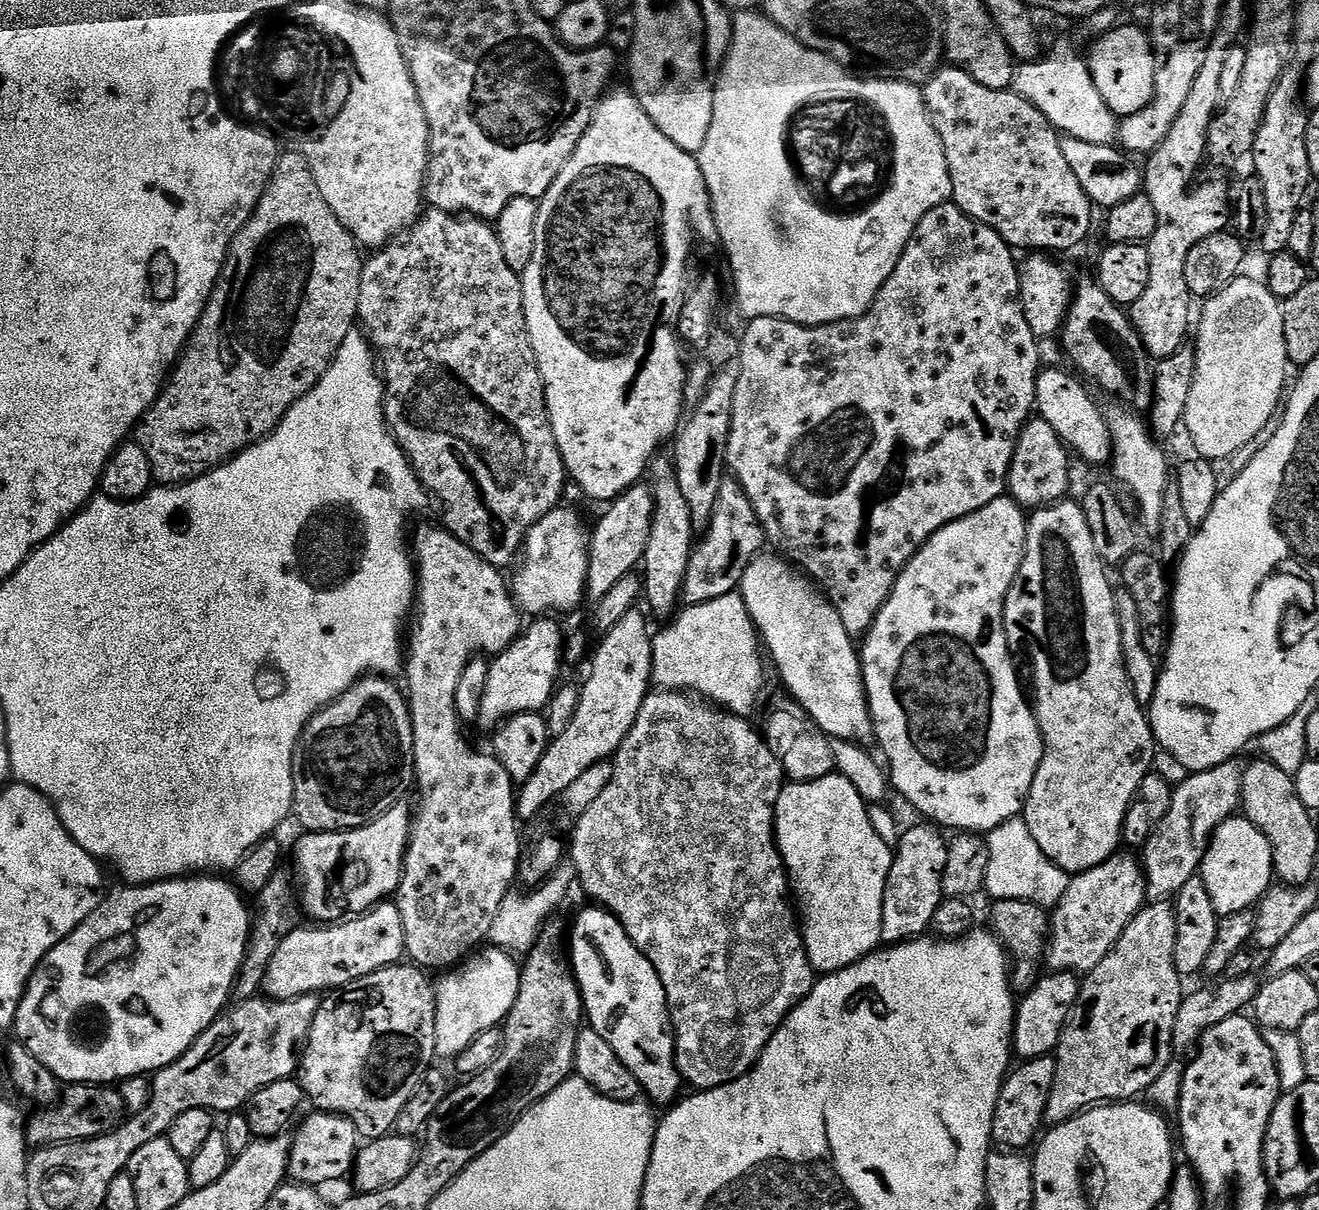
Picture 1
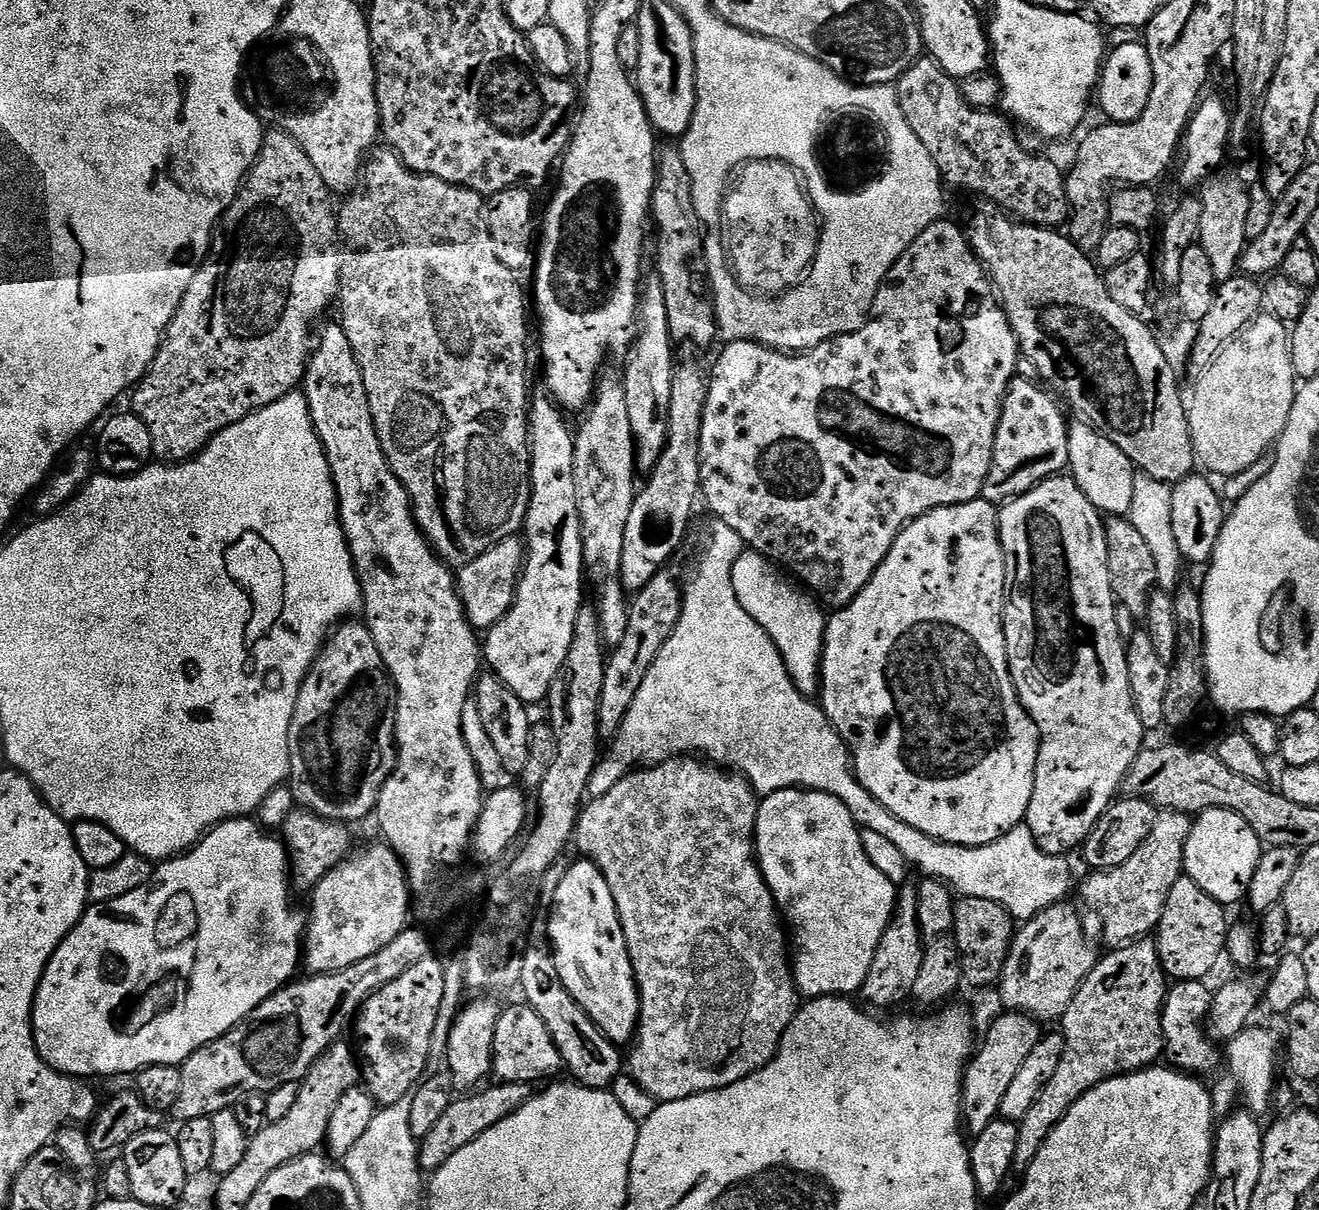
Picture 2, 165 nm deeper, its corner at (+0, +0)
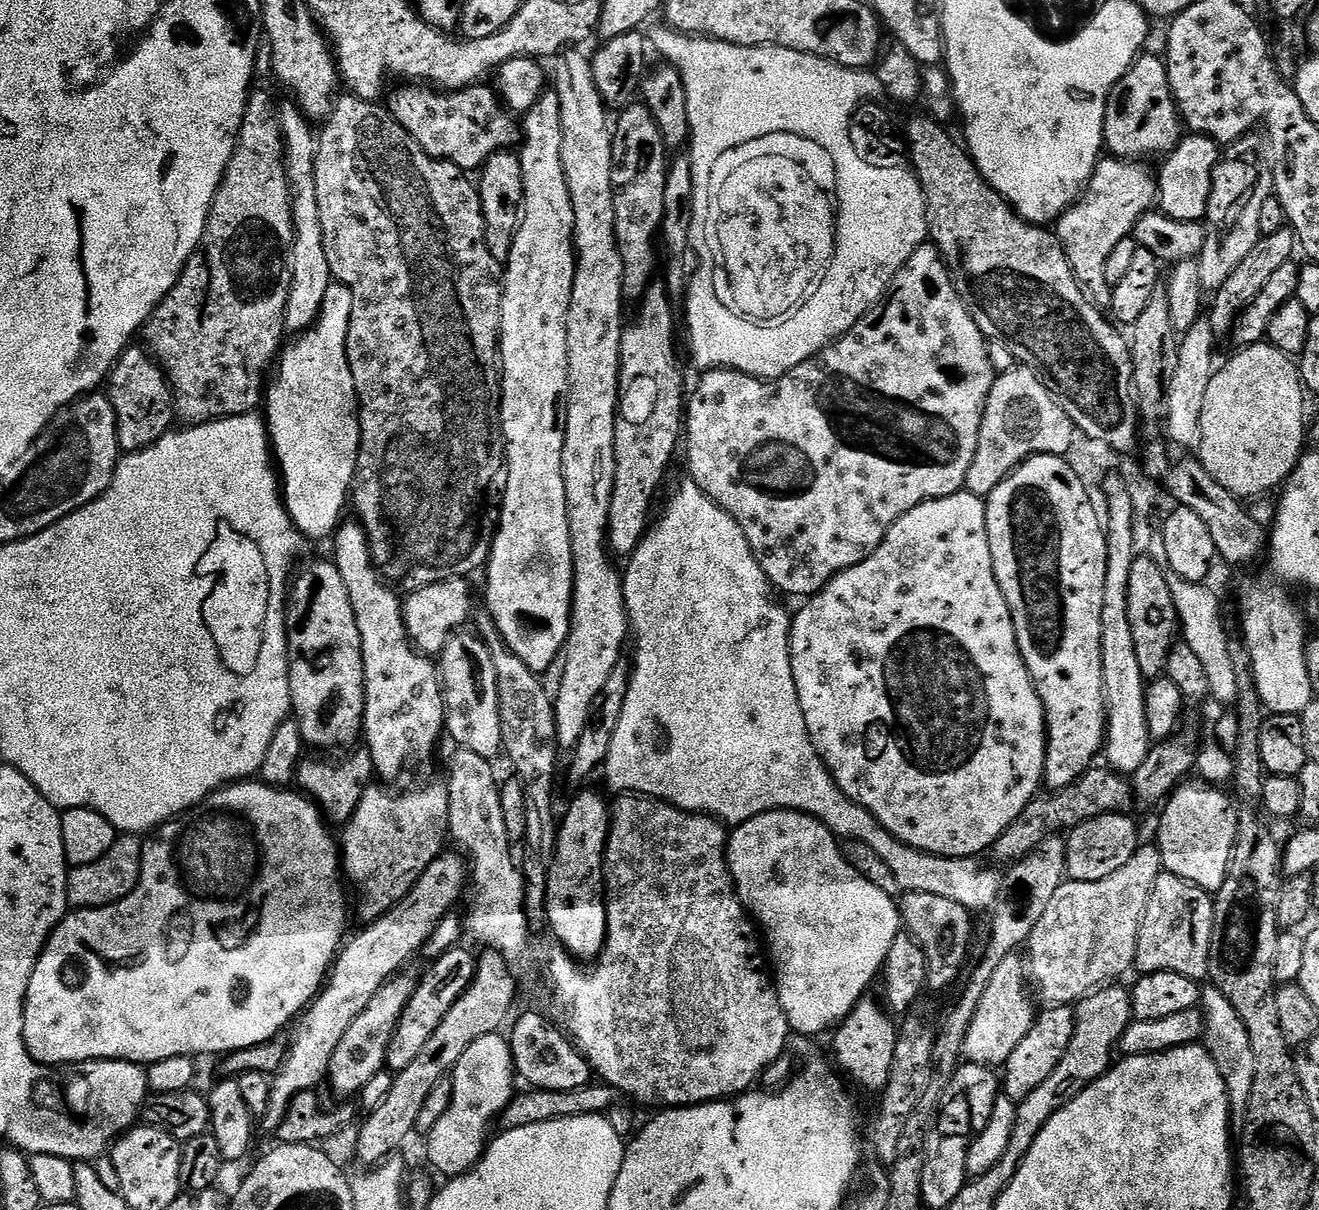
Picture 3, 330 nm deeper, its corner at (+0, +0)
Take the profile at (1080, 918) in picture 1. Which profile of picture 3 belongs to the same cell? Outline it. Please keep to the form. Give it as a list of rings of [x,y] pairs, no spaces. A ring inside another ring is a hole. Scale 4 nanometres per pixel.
[[[1019,955],[1007,956],[998,965],[990,986],[986,986],[986,995],[974,1014],[974,1022],[970,1024],[970,1034],[966,1034],[964,1054],[971,1063],[1002,1066],[1010,1054],[1014,1054],[1014,1046],[1018,1046],[1018,1042],[1030,1034],[1030,1026],[1036,1021],[1038,1012],[1032,1009],[1027,991],[1025,961]]]

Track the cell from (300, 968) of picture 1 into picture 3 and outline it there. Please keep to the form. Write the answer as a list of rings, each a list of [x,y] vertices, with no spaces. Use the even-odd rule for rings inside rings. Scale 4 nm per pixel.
[[[380,782],[369,784],[362,794],[362,802],[358,802],[358,810],[354,810],[352,819],[342,828],[342,872],[350,884],[352,879],[352,884],[356,887],[356,896],[360,901],[357,904],[355,901],[354,908],[355,911],[356,908],[360,911],[365,925],[373,924],[395,904],[402,902],[402,898],[406,898],[418,878],[422,878],[426,866],[439,858],[450,840],[450,798],[447,783],[424,784],[421,788],[410,789],[409,792],[391,792],[388,788],[391,787]]]

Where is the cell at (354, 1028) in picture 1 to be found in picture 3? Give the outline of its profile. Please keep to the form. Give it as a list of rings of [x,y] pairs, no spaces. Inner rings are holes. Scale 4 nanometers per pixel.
[[[457,946],[427,965],[428,973],[419,977],[414,994],[402,1014],[390,1044],[387,1067],[393,1073],[406,1070],[406,1066],[414,1062],[414,1057],[422,1054],[422,1046],[430,1042],[430,1034],[434,1034],[442,1018],[450,1014],[450,1006],[454,1006],[454,1002],[458,1002],[458,998],[462,998],[462,994],[471,986],[476,973],[476,961],[477,957],[471,956],[464,946]]]

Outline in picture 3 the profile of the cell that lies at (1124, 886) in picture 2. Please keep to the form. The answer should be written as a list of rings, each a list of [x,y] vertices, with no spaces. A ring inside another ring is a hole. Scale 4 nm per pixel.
[[[1155,843],[1147,844],[1137,848],[1134,858],[1130,858],[1122,870],[1114,870],[1114,874],[1110,874],[1110,878],[1102,878],[1102,882],[1065,879],[1064,884],[1054,890],[1054,898],[1050,906],[1046,906],[1046,914],[1042,914],[1042,922],[1034,926],[1026,945],[1026,976],[1034,992],[1036,987],[1037,994],[1045,1000],[1045,1005],[1075,1005],[1085,996],[1091,996],[1097,988],[1119,981],[1116,979],[1123,972],[1133,971],[1140,927],[1164,866],[1159,847]]]

